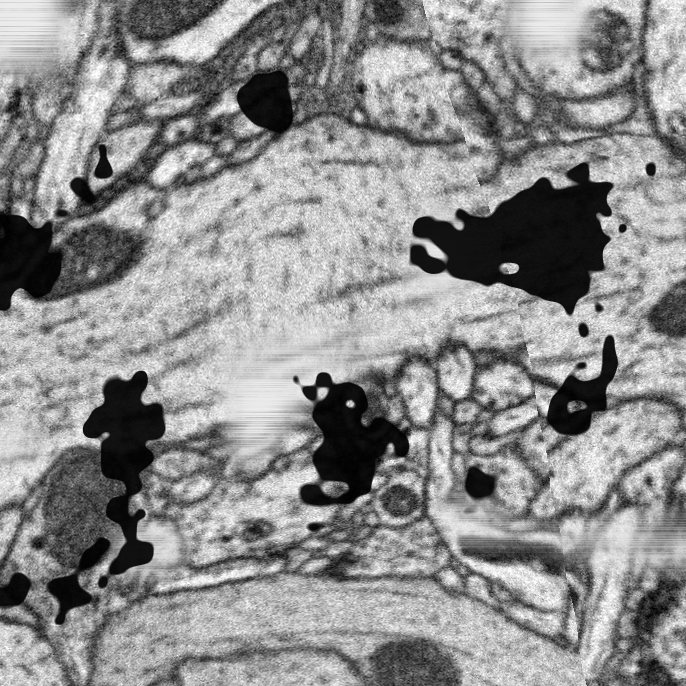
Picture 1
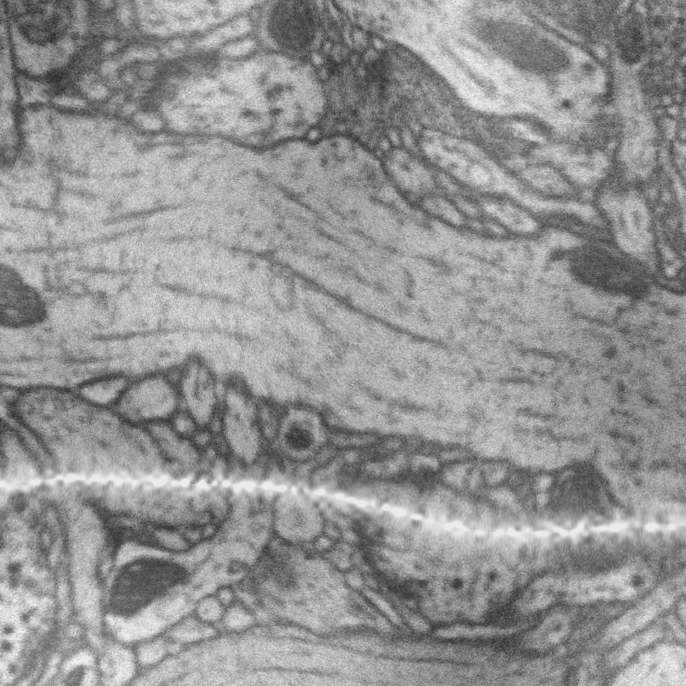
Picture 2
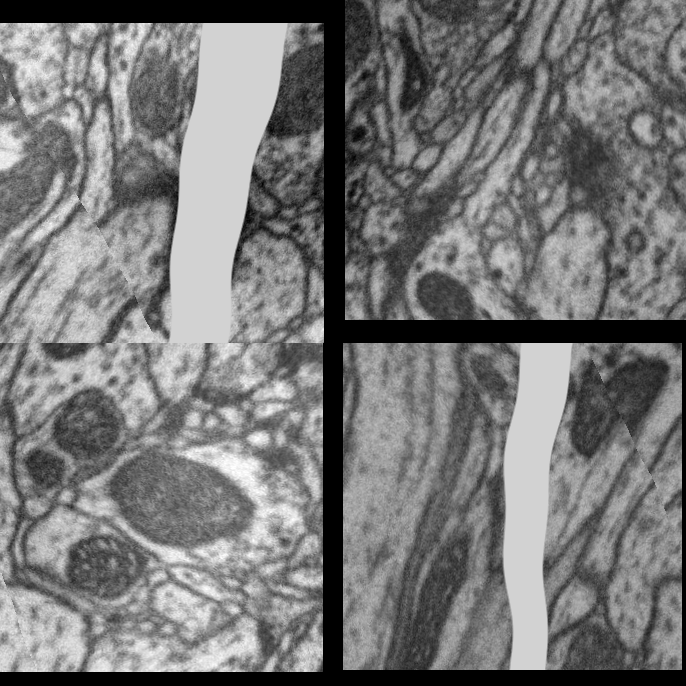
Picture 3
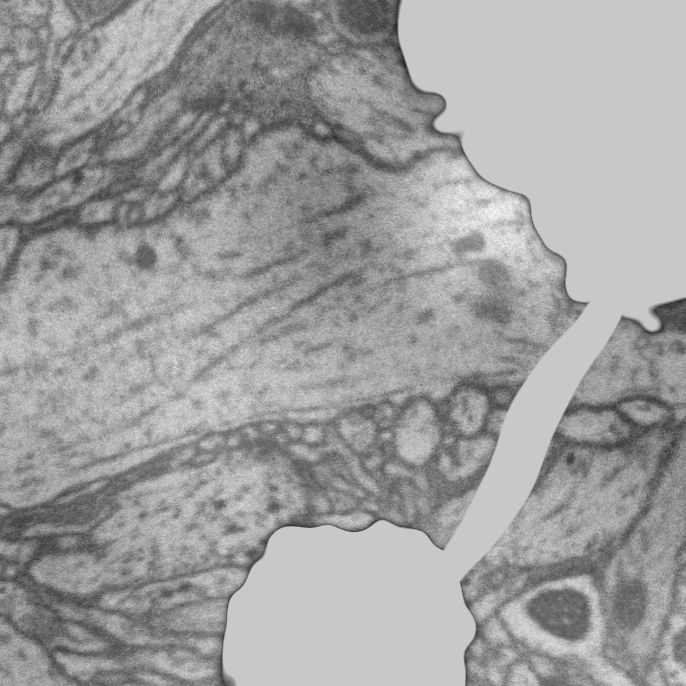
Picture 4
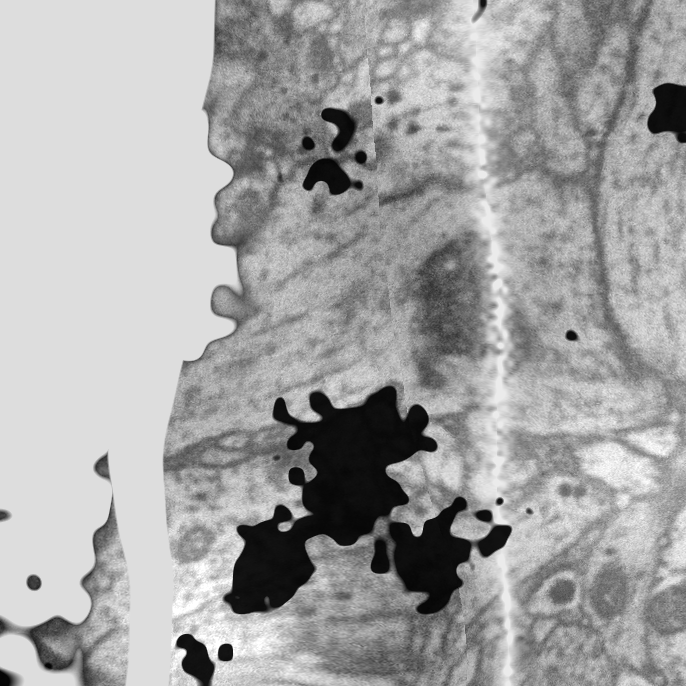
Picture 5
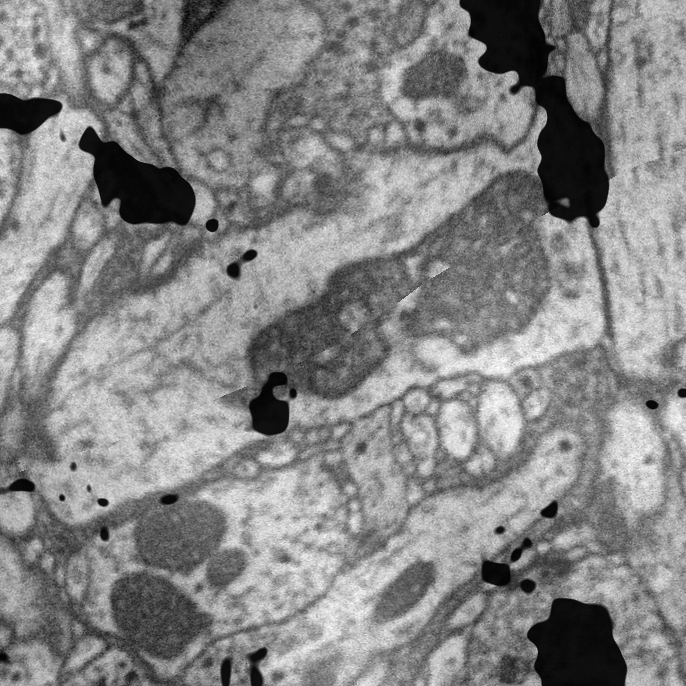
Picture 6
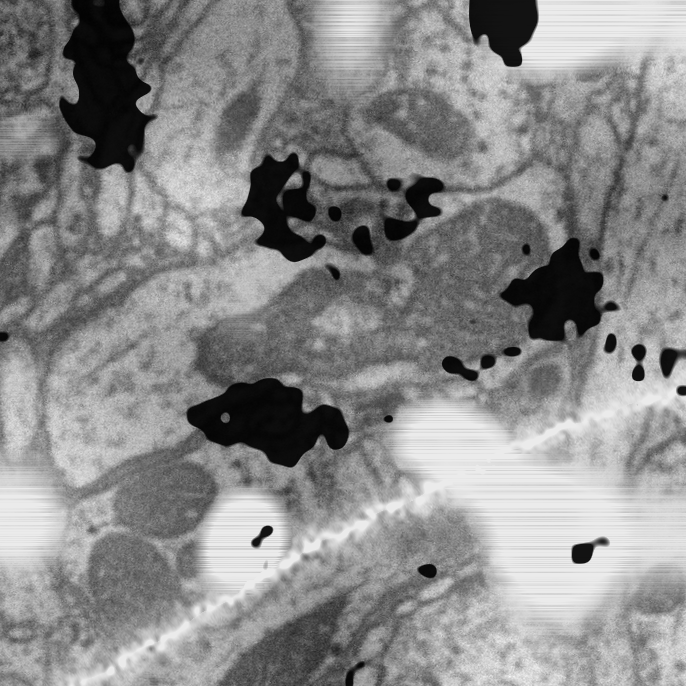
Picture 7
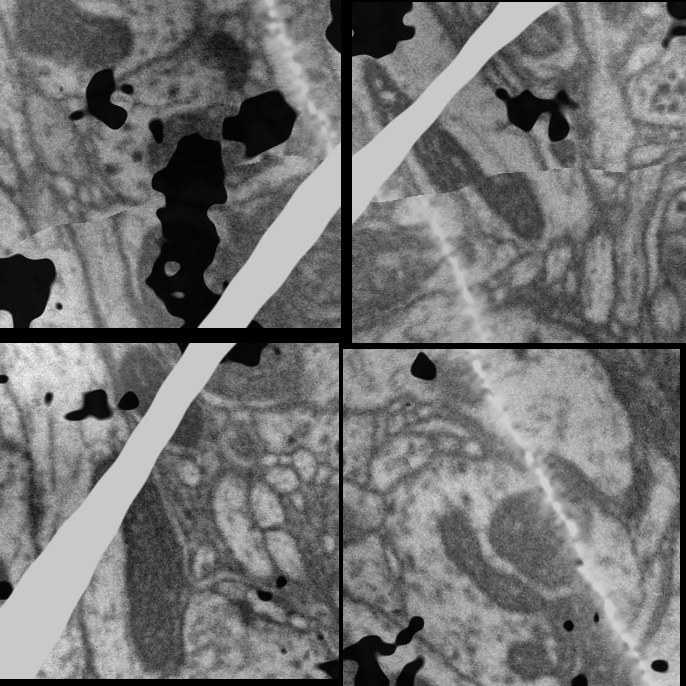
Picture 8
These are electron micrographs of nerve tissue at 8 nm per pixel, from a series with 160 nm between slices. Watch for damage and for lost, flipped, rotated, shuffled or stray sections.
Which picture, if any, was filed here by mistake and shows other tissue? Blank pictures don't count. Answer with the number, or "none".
3

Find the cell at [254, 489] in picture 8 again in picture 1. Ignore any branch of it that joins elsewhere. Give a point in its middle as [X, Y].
[416, 384]

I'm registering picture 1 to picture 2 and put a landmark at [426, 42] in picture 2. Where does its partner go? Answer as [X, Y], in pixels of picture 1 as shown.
[253, 0]

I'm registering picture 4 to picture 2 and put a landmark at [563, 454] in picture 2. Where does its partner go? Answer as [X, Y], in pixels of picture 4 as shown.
[99, 461]

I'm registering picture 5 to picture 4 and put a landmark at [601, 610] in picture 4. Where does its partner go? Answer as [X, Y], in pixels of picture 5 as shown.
[588, 587]

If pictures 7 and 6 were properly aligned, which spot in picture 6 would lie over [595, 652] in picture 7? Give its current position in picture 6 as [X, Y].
[666, 614]

